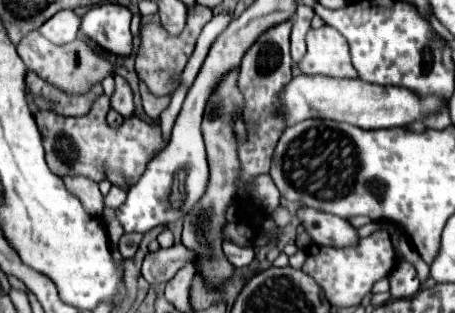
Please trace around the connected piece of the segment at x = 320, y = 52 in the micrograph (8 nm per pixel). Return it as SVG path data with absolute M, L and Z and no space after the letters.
M324 25L322 29L310 29L306 35L308 51L298 63L302 73L320 73L328 77L358 77L352 61L346 37L336 29Z

